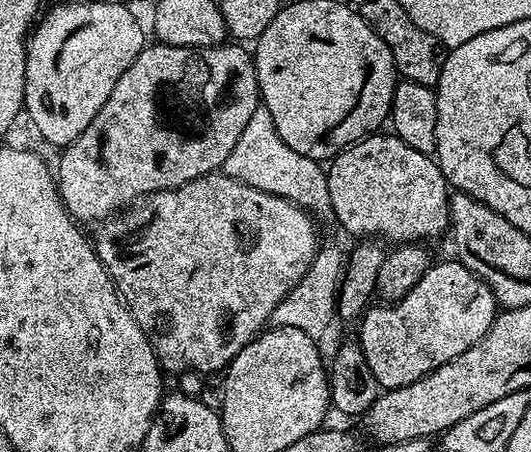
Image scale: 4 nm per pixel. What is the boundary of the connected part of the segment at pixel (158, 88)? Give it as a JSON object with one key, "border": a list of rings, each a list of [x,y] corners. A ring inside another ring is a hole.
{"border":[[[162,44],[144,45],[143,51],[129,64],[129,68],[117,80],[117,85],[110,93],[108,100],[98,110],[97,116],[90,121],[88,128],[82,132],[81,136],[75,142],[62,149],[59,160],[59,170],[57,166],[56,179],[59,187],[59,195],[63,201],[68,213],[78,221],[82,220],[101,220],[108,219],[117,211],[131,205],[132,202],[153,191],[174,190],[181,184],[188,183],[189,180],[197,179],[202,175],[218,171],[229,152],[233,150],[233,145],[237,144],[241,132],[244,131],[245,125],[249,124],[249,116],[261,104],[259,96],[259,85],[255,75],[255,59],[250,53],[247,54],[242,45],[224,44],[222,46],[209,46],[205,50],[187,50],[184,46],[165,46]]]}

